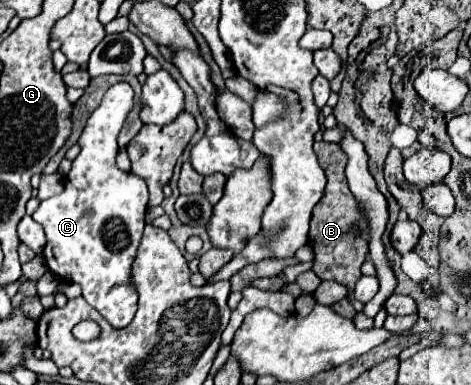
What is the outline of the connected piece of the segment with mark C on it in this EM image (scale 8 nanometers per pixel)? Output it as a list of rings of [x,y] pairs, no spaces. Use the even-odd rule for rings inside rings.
[[[118,82],[104,94],[100,106],[88,118],[80,134],[80,154],[66,176],[64,192],[42,200],[32,214],[44,226],[48,268],[66,282],[82,286],[84,300],[94,306],[114,328],[124,328],[136,314],[136,286],[132,284],[132,264],[144,230],[148,208],[148,186],[140,176],[122,172],[116,166],[118,134],[134,106],[134,90],[128,82]]]

